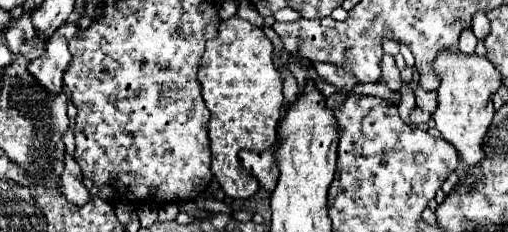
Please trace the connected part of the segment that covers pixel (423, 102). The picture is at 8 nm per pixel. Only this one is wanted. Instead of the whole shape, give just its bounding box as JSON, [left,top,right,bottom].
[415,86,437,114]

